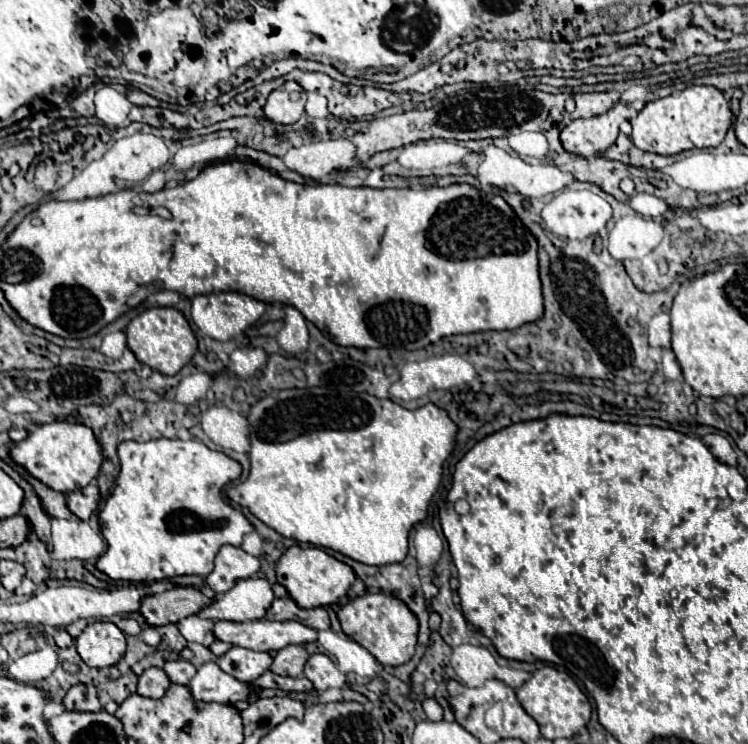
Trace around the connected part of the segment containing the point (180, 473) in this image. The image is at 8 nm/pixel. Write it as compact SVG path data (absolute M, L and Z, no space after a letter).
M156 438L156 440L148 440L148 442L120 442L118 446L118 458L120 458L120 472L114 480L114 488L110 490L102 510L98 512L98 522L100 522L100 534L104 536L104 540L108 542L108 550L98 558L96 562L96 568L100 572L104 572L106 576L110 576L112 580L128 580L128 582L158 582L158 580L170 580L174 576L184 576L184 574L196 574L196 576L208 576L214 568L214 556L216 552L220 550L220 546L224 544L232 544L232 546L240 546L242 544L242 536L246 532L252 530L252 524L246 520L246 516L228 506L222 496L220 496L220 490L224 484L228 484L232 478L238 478L240 472L242 472L242 466L228 458L226 454L222 452L216 452L216 450L210 450L204 442L200 440L178 440L178 438Z

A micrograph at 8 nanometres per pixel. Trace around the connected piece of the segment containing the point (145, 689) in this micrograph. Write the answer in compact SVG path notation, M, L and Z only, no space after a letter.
M148 668L140 676L136 692L146 698L162 698L168 686L170 686L170 680L162 668Z

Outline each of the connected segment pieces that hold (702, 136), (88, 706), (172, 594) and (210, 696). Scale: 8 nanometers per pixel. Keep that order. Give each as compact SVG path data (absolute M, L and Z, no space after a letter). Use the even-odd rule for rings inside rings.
M690 86L666 98L648 102L632 122L632 142L644 152L660 156L674 156L692 148L718 146L728 128L732 126L732 112L728 100L718 88L712 86Z
M76 684L68 690L66 698L62 700L66 710L80 710L80 712L100 712L102 704L98 700L98 690L94 686Z
M176 586L172 590L146 596L140 602L140 614L146 618L150 626L164 626L174 624L186 616L200 612L200 608L208 606L212 600L206 598L196 588Z
M216 662L204 664L190 680L188 688L192 688L196 700L220 704L236 704L240 700L248 700L250 694L260 692L260 686L240 682L234 676L228 676L226 672L220 670Z

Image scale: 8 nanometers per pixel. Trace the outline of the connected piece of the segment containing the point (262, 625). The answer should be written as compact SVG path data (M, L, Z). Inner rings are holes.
M214 620L212 632L218 640L250 648L250 650L260 650L260 652L270 652L270 650L280 650L288 644L306 644L314 642L318 638L316 630L296 622L276 622L276 620L254 620L254 622L228 622L228 620Z

